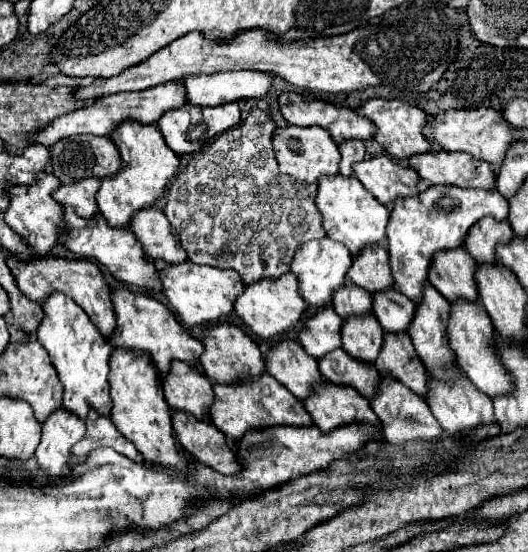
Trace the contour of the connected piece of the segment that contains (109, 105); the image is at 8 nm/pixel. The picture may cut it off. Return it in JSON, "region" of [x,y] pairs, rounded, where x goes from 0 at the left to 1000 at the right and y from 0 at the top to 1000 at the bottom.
{"region":[[[335,145],[316,149],[316,152],[301,152],[301,156],[286,156],[286,159],[275,159],[263,167],[225,167],[225,170],[195,174],[195,178],[184,178],[184,185],[165,196],[138,199],[138,203],[108,214],[104,221],[93,221],[78,239],[59,243],[59,261],[100,264],[108,254],[138,246],[138,243],[206,246],[233,217],[259,217],[267,225],[294,225],[316,199],[335,196],[335,192],[350,192],[350,188],[354,188],[350,163],[347,163],[343,149],[335,149]]]}

